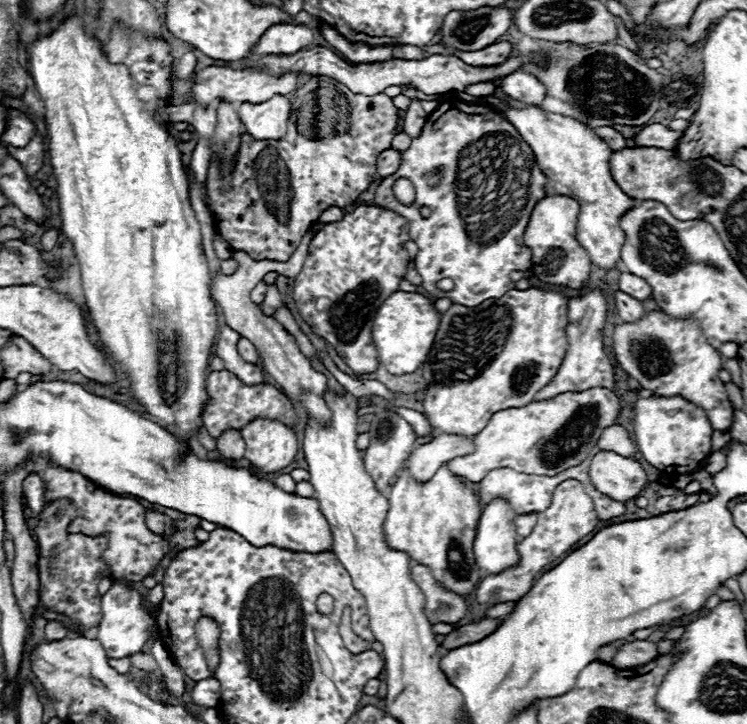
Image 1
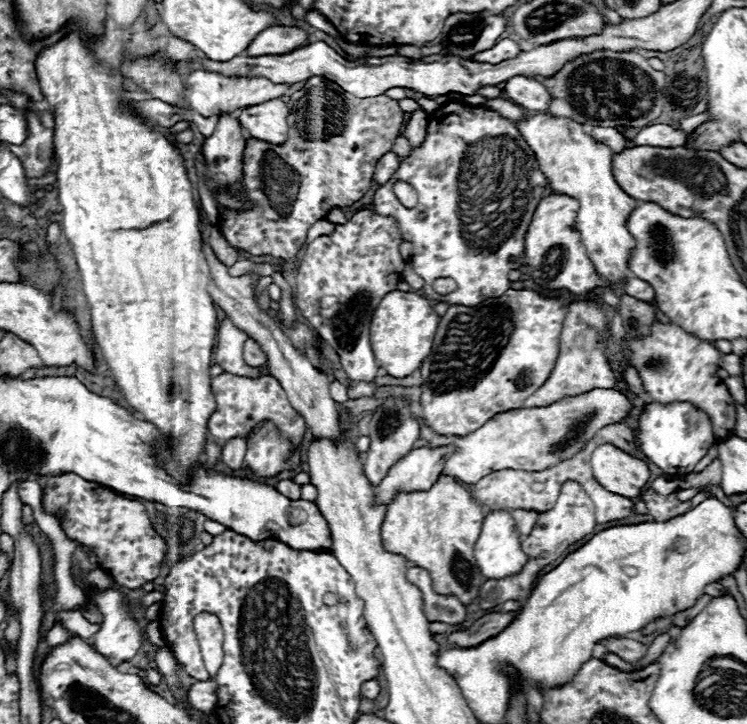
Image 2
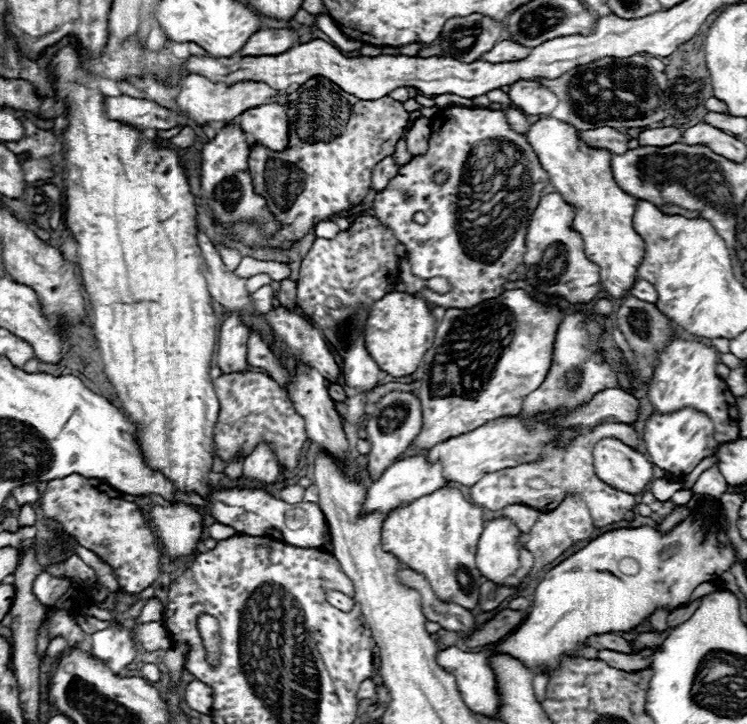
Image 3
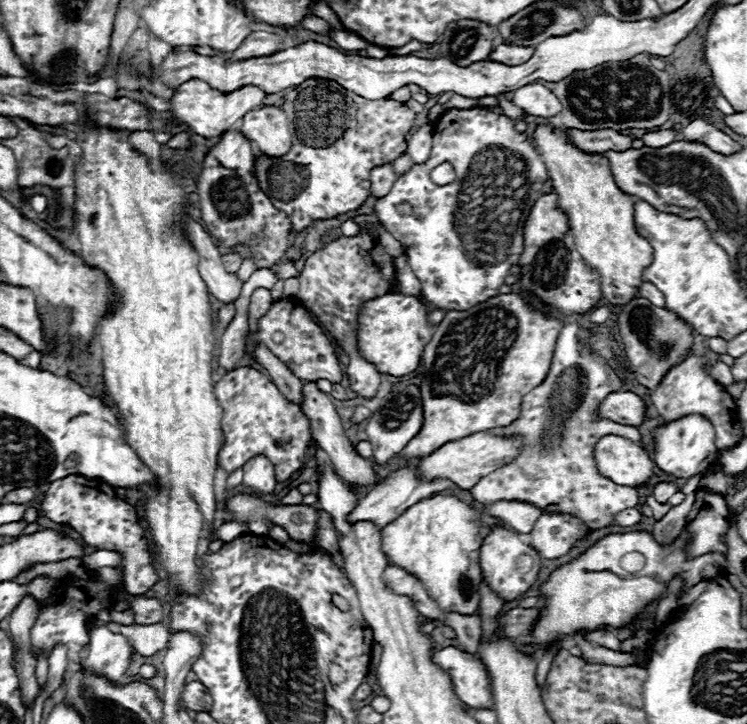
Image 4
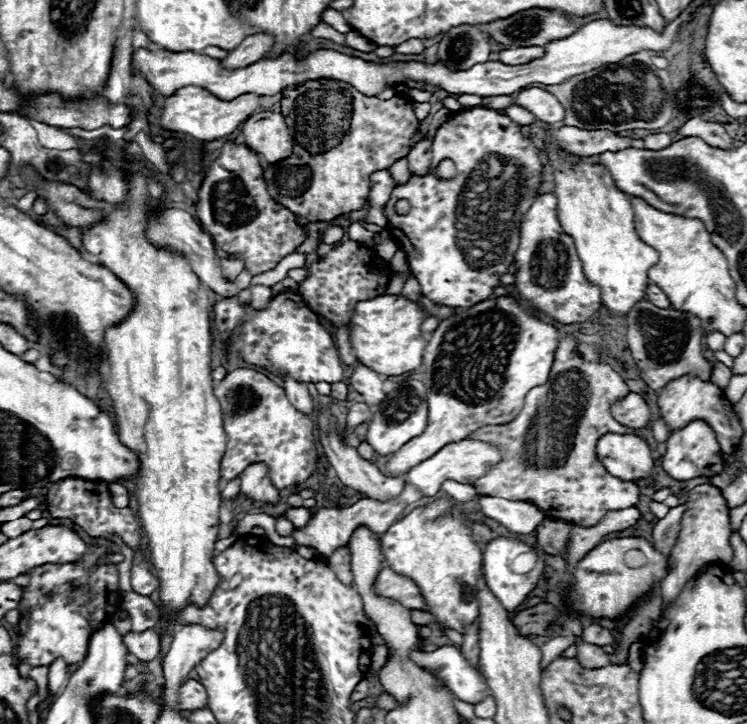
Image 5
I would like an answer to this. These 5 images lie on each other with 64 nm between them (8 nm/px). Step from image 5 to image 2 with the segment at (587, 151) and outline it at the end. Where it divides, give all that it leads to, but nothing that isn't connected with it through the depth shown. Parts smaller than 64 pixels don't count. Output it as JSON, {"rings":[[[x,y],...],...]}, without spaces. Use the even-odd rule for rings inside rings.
{"rings":[[[596,126],[596,128],[592,128],[590,134],[592,134],[594,140],[598,140],[598,142],[610,146],[614,152],[622,152],[622,150],[626,148],[626,142],[628,142],[616,128],[602,128],[602,126]]]}

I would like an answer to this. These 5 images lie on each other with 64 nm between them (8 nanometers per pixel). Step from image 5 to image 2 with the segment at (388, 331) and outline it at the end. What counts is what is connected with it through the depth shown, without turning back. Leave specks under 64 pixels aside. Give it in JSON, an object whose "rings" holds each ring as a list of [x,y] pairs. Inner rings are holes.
{"rings":[[[400,290],[386,294],[386,298],[382,298],[378,308],[374,310],[370,322],[370,344],[378,366],[388,370],[388,374],[394,378],[404,378],[412,374],[430,354],[438,322],[440,316],[432,310],[432,304],[426,298],[414,292]]]}

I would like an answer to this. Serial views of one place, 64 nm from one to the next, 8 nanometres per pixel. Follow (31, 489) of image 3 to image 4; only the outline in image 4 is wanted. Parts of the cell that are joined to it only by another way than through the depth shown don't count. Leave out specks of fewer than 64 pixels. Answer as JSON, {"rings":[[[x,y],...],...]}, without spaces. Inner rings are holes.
{"rings":[[[18,488],[18,490],[12,490],[10,494],[6,494],[4,502],[8,504],[30,504],[34,498],[34,492],[30,488]]]}

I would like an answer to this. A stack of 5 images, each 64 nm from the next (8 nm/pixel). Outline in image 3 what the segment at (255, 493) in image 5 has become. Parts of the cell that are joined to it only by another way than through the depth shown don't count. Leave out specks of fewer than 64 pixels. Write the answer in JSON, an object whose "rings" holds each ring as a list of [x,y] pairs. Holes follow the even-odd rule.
{"rings":[[[258,444],[244,458],[244,476],[260,484],[272,484],[280,476],[280,464],[270,444]]]}

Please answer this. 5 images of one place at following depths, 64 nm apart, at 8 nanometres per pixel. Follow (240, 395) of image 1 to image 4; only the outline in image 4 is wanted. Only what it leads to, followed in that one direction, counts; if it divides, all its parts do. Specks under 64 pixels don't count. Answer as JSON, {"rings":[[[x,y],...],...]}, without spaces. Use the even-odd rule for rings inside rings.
{"rings":[[[236,368],[214,384],[214,394],[222,406],[220,428],[224,446],[218,452],[218,462],[226,472],[244,466],[256,454],[266,454],[276,470],[276,480],[284,482],[302,468],[306,448],[310,446],[310,424],[302,410],[288,402],[276,384],[254,368]]]}

